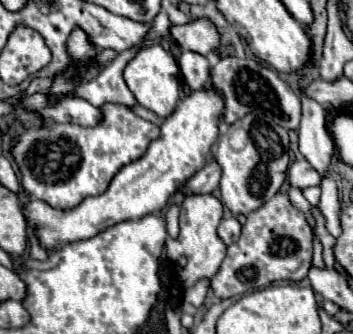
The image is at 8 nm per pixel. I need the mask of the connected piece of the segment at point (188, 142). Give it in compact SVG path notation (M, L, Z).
M214 87L204 91L192 91L184 97L176 111L164 119L160 137L154 139L148 151L128 165L124 165L116 177L112 179L110 187L96 197L86 197L74 209L56 209L44 201L32 199L24 205L24 215L32 223L40 243L44 249L56 247L56 243L72 243L80 239L90 239L100 231L128 219L140 219L150 213L158 213L166 207L168 199L196 173L200 171L208 157L212 145L218 141L220 123L224 115L224 97Z

